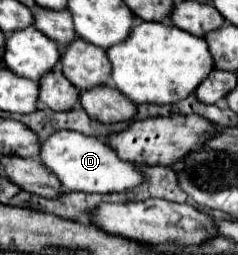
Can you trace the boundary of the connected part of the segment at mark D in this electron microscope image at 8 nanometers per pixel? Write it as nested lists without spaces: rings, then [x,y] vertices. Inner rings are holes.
[[[57,130],[47,140],[43,140],[39,148],[39,160],[67,192],[77,190],[107,194],[129,190],[129,186],[137,186],[137,182],[141,182],[141,174],[137,172],[135,164],[119,160],[117,154],[109,150],[103,140],[85,136],[75,130]]]

